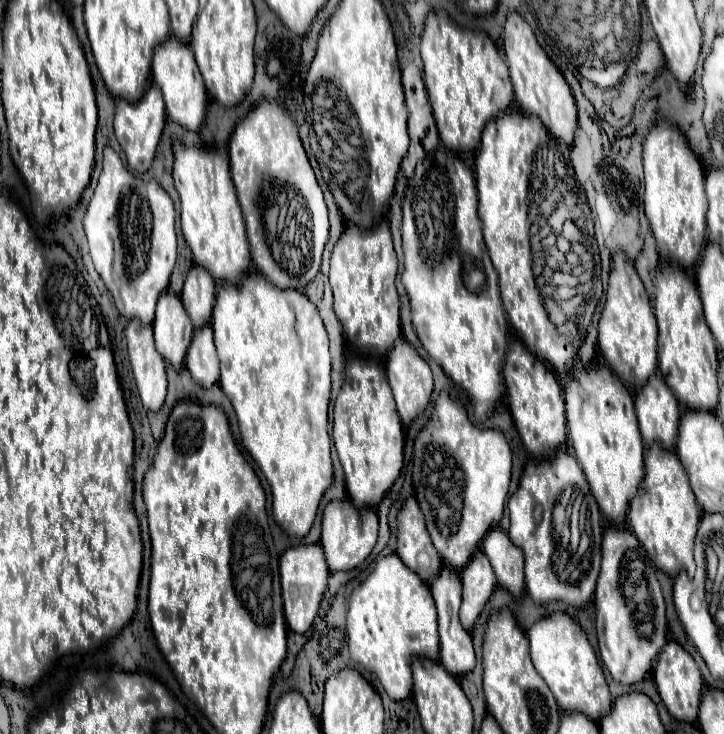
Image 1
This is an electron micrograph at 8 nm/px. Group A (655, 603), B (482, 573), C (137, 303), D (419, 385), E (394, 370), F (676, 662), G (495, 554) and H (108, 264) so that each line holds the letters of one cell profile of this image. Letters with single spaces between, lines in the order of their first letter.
A
B
C H
D E
F
G

